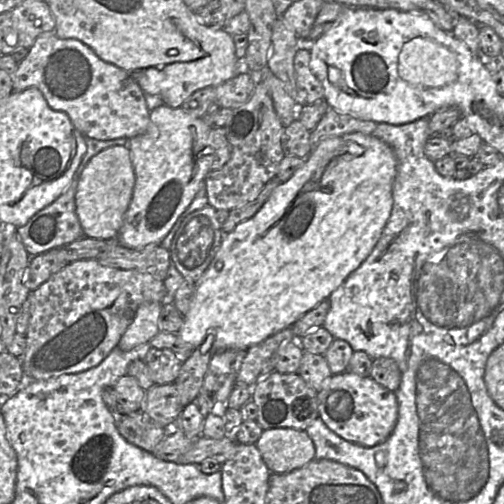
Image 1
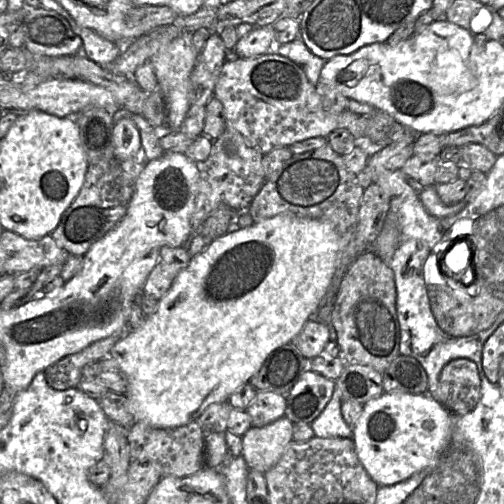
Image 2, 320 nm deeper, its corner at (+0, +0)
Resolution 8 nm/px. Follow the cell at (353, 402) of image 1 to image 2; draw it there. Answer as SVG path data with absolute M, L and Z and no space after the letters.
M384 392L364 404L353 428L358 459L378 486L404 481L434 463L448 447L453 415L427 393Z

